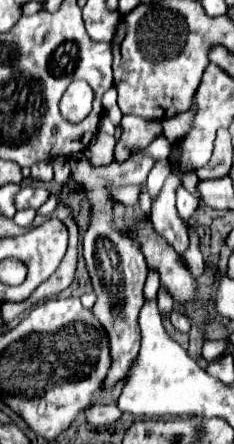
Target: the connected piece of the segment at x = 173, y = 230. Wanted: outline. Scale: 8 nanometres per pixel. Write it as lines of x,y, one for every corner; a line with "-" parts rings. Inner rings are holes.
170,173
160,195
152,203
152,225
156,227
156,233
162,235
178,253
184,253
190,245
188,229
184,225
184,219
178,215
176,209
176,189
180,187
180,175

